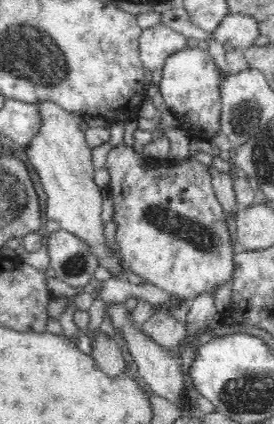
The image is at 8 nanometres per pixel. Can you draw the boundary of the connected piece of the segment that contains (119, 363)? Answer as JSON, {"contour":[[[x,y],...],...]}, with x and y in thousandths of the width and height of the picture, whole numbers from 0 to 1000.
{"contour":[[[358,781],[343,795],[332,837],[347,847],[361,875],[401,892],[427,892],[456,880],[456,849],[423,792],[398,795]]]}

